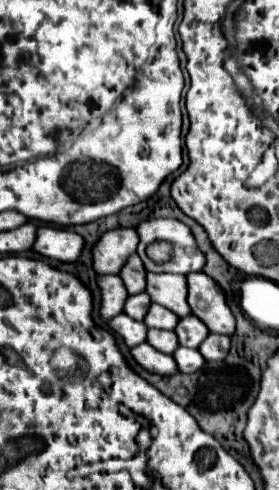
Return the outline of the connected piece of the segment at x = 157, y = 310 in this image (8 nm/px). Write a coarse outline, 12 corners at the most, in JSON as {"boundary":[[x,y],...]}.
{"boundary":[[152,304],[144,322],[148,328],[174,330],[178,316]]}

